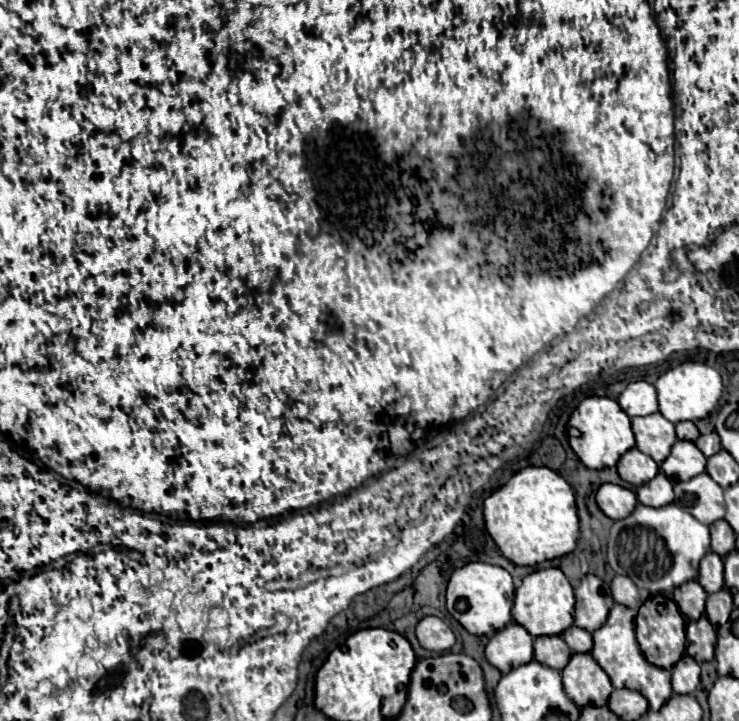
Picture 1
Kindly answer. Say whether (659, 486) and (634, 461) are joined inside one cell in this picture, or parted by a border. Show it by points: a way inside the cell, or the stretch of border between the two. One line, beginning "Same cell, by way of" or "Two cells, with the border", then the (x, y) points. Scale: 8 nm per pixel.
Two cells, with the border (635, 488), (643, 486), (643, 484), (647, 484), (647, 482), (653, 480), (653, 478), (655, 478), (655, 476), (657, 476), (657, 474), (660, 471)

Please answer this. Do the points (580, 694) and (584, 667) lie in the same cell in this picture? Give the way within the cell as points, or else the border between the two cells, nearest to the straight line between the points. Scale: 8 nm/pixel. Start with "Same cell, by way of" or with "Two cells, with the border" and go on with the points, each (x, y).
Same cell, by way of (588, 683)

